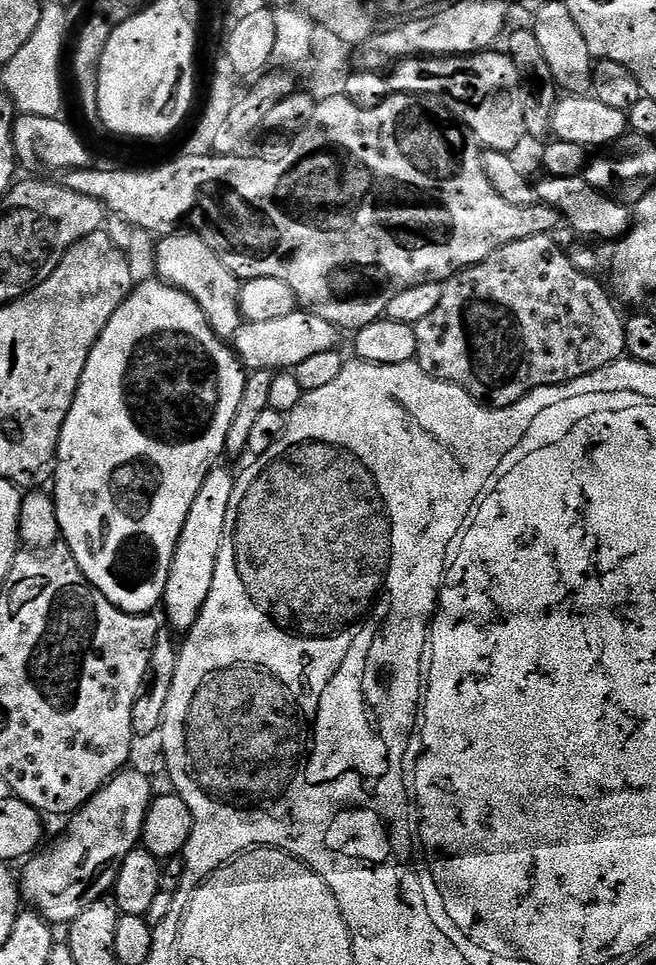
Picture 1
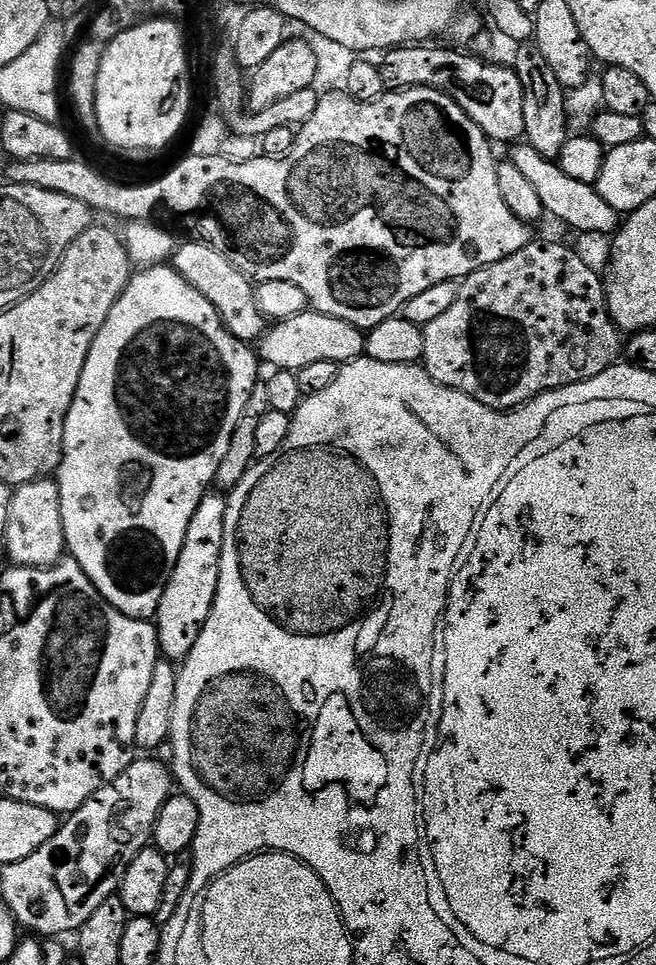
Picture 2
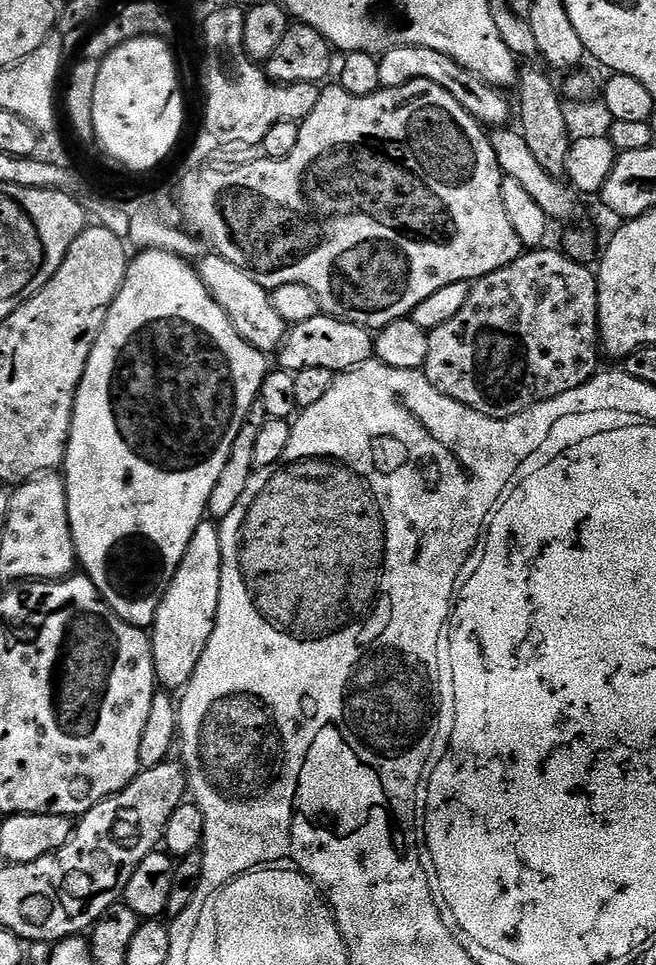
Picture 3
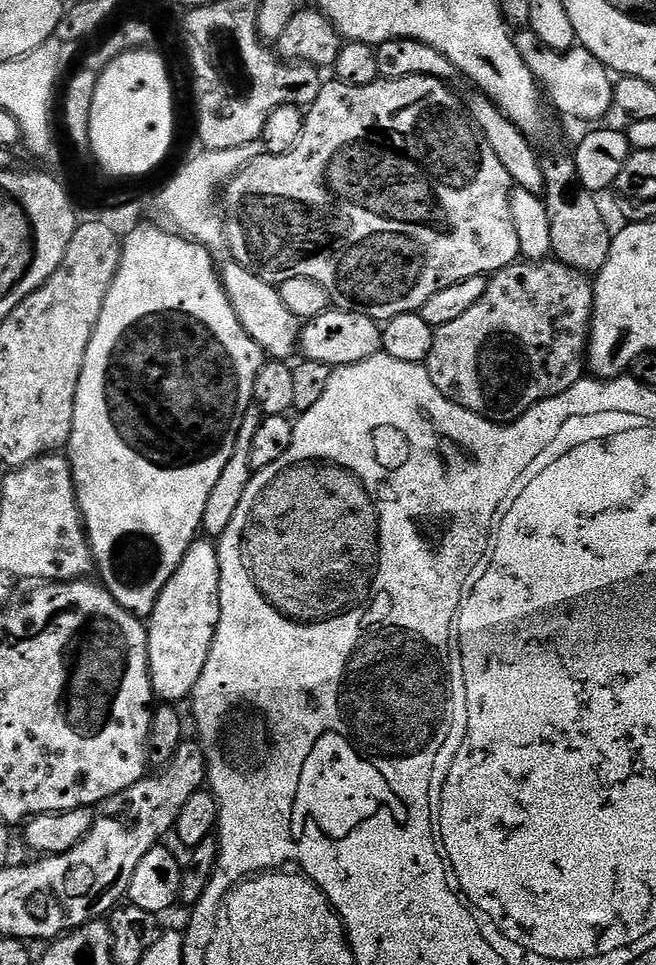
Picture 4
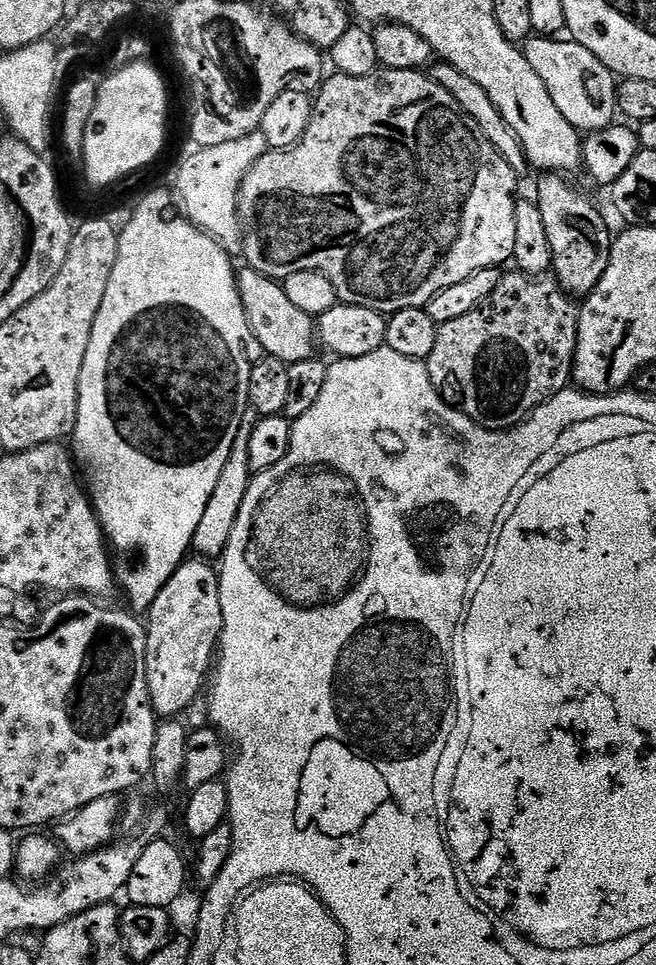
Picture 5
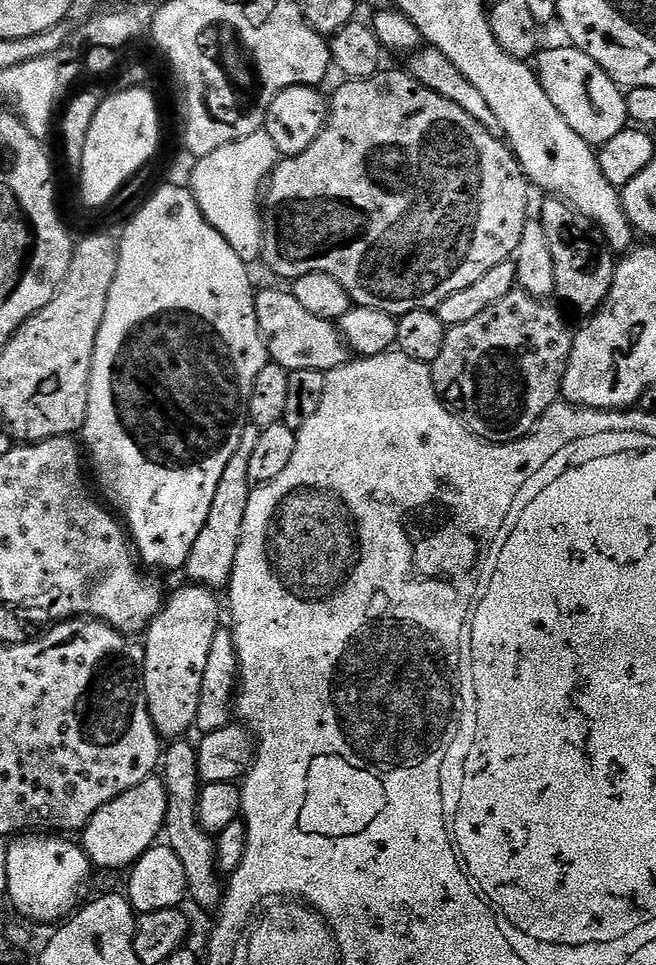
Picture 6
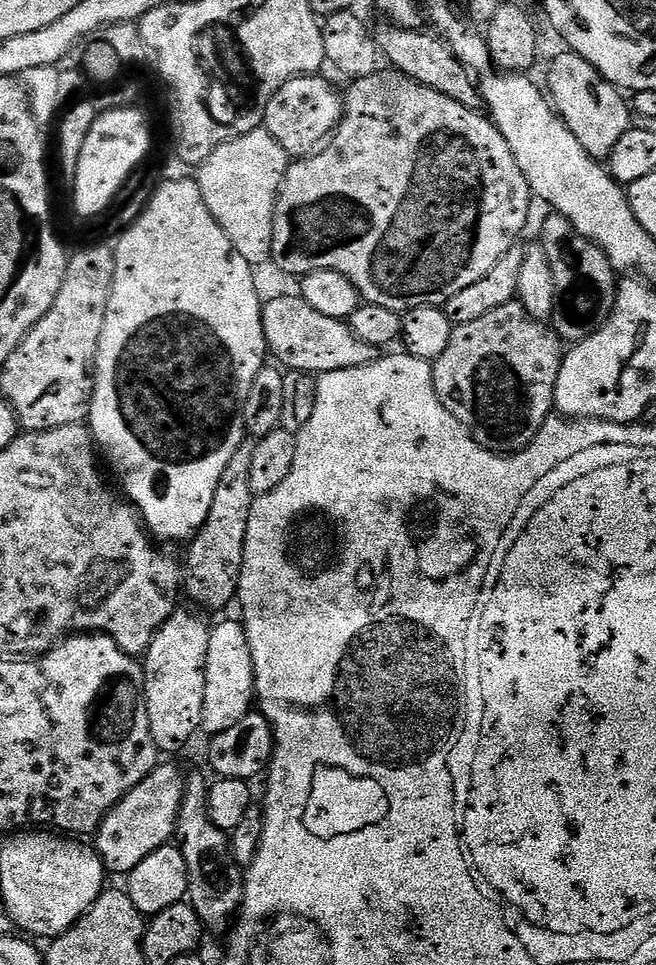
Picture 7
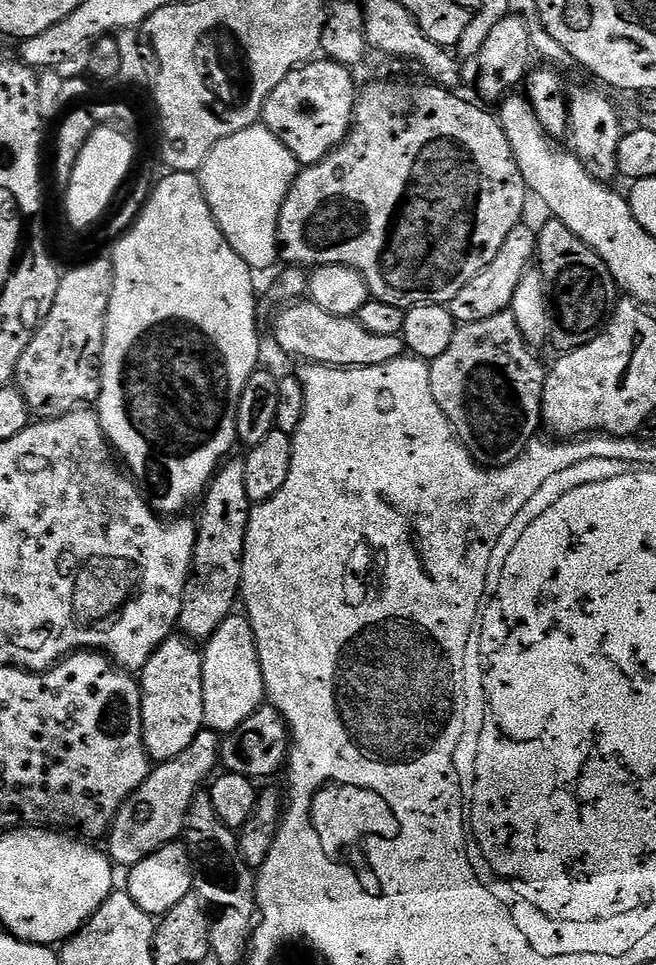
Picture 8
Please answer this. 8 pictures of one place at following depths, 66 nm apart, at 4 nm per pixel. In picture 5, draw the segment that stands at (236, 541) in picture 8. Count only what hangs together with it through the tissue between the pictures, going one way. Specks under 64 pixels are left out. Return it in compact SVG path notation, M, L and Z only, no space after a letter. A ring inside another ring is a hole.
M251 410L242 418L238 438L234 438L234 450L230 450L230 458L226 458L226 467L223 468L222 474L218 478L218 486L214 486L214 494L210 494L210 502L206 502L206 511L202 514L202 522L198 522L198 530L194 530L192 548L197 557L223 557L226 544L230 542L230 534L234 531L234 524L238 522L238 512L242 510L242 502L246 499L246 490L254 475L250 470L250 436L257 419L256 413Z

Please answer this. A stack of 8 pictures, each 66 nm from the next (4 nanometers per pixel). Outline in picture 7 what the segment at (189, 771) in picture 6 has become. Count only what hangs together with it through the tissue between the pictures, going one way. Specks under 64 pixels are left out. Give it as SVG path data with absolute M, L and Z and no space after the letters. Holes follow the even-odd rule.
M196 772L184 781L184 797L176 819L175 843L180 849L182 858L186 858L188 875L187 903L198 914L209 933L229 931L235 921L240 903L244 901L244 872L235 862L232 854L229 833L223 832L214 822L210 822L208 813L209 777Z

